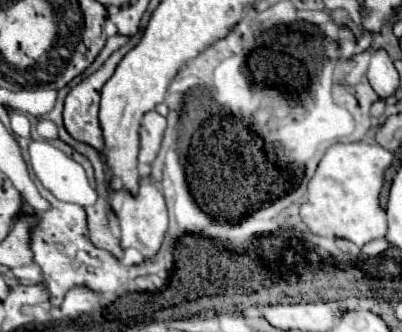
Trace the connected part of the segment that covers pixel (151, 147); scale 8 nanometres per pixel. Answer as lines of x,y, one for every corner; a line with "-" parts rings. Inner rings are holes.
155,110
145,114
139,130
139,136
141,136
139,164
145,164
145,166
153,164
163,140
163,132
165,132
165,118
159,116

